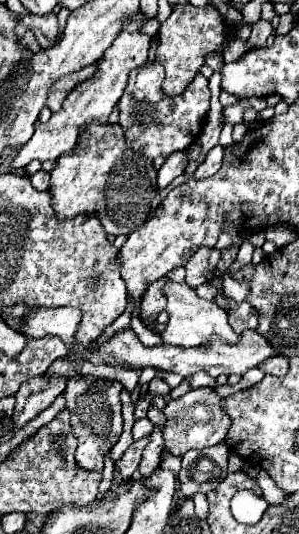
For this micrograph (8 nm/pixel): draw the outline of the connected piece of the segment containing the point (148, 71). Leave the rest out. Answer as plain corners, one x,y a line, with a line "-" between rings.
155,61
145,63
145,67
139,67
129,75
127,89
119,101
119,111
121,111
119,125
125,131
127,147
149,159
155,159
159,155
167,157
195,143
201,135
203,119
209,111
209,99
211,99
207,79
201,73
179,97
159,95
161,83
163,83
163,67
159,67
159,63

